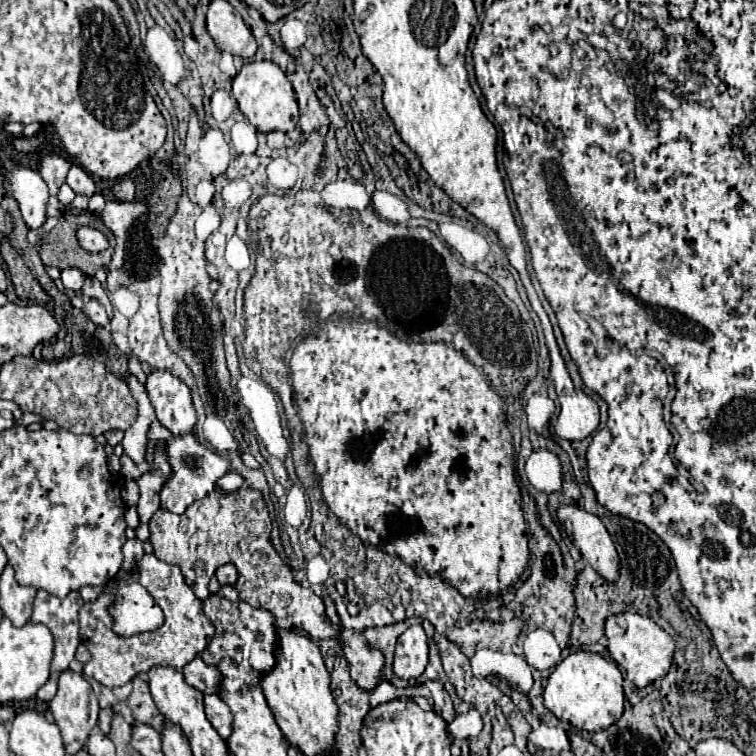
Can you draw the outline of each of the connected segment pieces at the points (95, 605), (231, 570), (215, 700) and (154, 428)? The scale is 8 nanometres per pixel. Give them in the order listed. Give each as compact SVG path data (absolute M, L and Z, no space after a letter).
M149 553L149 555L143 555L143 559L137 561L137 565L133 569L129 569L129 571L121 569L117 575L117 581L127 579L131 573L139 575L139 583L149 591L149 595L155 599L155 603L163 609L165 623L155 631L121 637L113 631L113 617L109 613L109 607L115 603L113 593L101 591L97 601L85 603L81 607L81 611L79 611L81 643L91 653L91 661L83 665L83 675L87 679L95 679L97 683L101 683L105 687L125 685L137 673L149 671L153 665L171 665L181 671L191 659L195 659L199 653L203 653L207 649L207 643L215 635L215 627L203 611L203 601L193 593L191 585L187 585L185 577L177 565L159 561L153 553Z
M229 563L229 565L219 567L217 573L215 573L215 577L217 577L219 585L235 585L235 581L237 581L237 571L235 571L235 567Z
M205 695L205 713L211 725L219 731L219 735L229 741L231 735L231 711L227 703L223 703L221 697L217 695Z
M157 419L151 423L149 431L147 431L147 455L145 461L149 457L155 457L157 453L157 445L163 445L163 451L167 455L167 461L171 465L171 477L163 483L163 489L159 493L161 497L161 507L183 515L185 509L197 501L203 499L207 493L211 493L217 485L217 481L229 473L229 459L221 457L219 453L215 453L213 449L209 449L205 443L199 443L199 439L193 433L183 433L183 435L173 435L167 427L163 427Z

